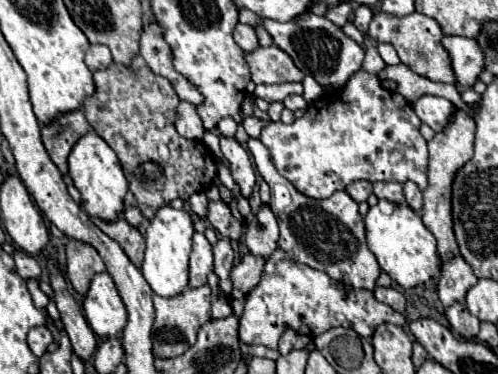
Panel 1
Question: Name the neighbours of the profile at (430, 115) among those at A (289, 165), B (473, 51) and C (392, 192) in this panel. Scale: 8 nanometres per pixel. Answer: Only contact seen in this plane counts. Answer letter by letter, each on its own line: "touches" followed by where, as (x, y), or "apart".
A: touches (415, 113)
B: apart
C: apart

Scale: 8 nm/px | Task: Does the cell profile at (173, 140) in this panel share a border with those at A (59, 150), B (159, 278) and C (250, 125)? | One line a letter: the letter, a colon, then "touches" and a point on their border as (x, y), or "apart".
A: touches (86, 119)
B: touches (157, 209)
C: apart

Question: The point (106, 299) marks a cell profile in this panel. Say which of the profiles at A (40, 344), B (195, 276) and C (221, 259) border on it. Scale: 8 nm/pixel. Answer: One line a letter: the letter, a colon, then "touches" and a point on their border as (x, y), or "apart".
A: apart
B: apart
C: apart

